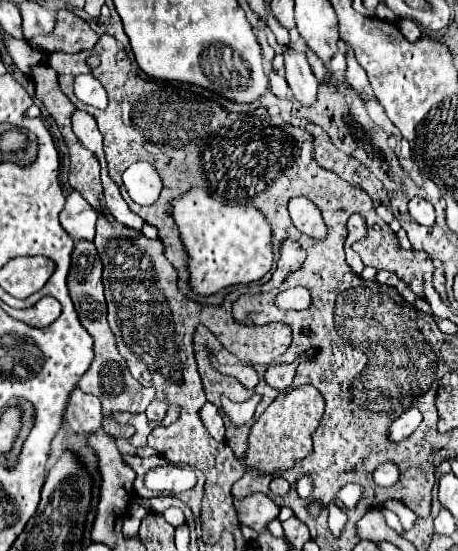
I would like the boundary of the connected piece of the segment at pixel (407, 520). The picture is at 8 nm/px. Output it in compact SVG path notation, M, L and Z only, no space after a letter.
M389 500L382 504L383 507L392 510L398 518L400 518L400 524L402 524L402 528L408 532L408 530L412 530L412 526L414 526L414 522L416 522L416 514L410 510L410 508L406 508L404 504L400 504L400 502L396 500Z

